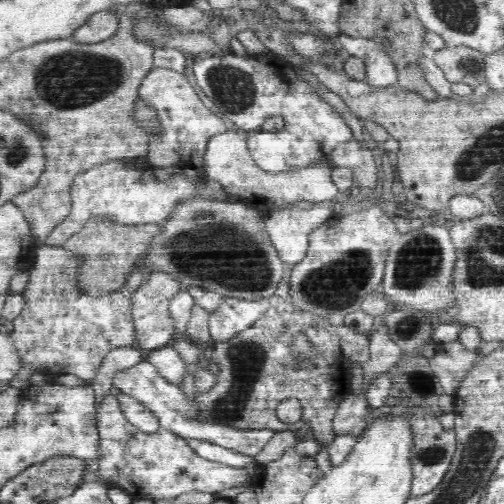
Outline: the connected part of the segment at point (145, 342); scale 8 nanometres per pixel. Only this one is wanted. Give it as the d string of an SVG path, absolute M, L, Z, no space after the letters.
M158 271L150 273L135 290L134 296L131 296L131 315L134 318L136 346L152 351L169 345L172 336L177 332L177 324L170 312L170 300L182 290L182 287L170 273Z

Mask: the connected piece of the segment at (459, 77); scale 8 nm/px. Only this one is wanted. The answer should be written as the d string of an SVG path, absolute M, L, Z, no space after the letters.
M446 44L444 48L431 53L431 56L451 83L463 81L476 88L483 79L485 54L469 46Z

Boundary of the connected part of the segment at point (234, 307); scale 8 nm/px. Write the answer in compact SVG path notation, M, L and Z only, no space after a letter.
M223 298L220 308L210 315L211 342L231 340L236 334L254 326L269 309L270 298L241 300Z

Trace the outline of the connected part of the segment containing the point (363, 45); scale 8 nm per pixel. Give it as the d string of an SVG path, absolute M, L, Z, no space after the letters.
M338 34L340 48L363 60L366 66L364 81L378 87L397 84L397 72L390 56L387 56L382 45L372 41L370 37L352 38Z

